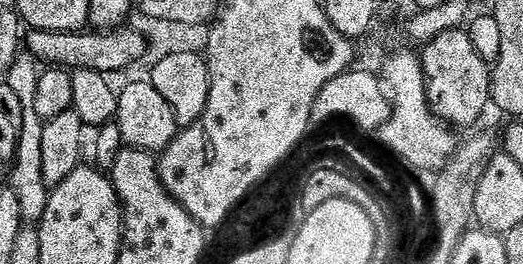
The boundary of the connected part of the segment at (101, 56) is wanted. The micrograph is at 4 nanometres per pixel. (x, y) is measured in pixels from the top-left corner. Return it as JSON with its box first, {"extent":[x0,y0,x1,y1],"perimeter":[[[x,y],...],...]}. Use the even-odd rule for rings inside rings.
{"extent":[24,28,148,75],"perimeter":[[[131,28],[104,30],[101,32],[44,32],[30,30],[25,35],[24,46],[39,63],[50,68],[65,68],[71,72],[88,69],[106,75],[127,71],[133,62],[146,58],[148,54],[147,35]],[[46,62],[46,63],[45,63]]]}

